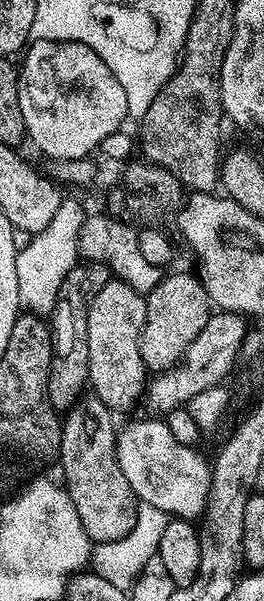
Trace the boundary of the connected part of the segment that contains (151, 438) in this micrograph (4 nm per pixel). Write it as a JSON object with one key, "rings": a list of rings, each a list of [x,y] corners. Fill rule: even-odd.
{"rings":[[[159,417],[131,423],[115,436],[115,456],[133,489],[136,500],[148,502],[176,519],[198,520],[207,507],[211,489],[212,464],[189,445],[181,445],[169,433],[169,425]]]}

